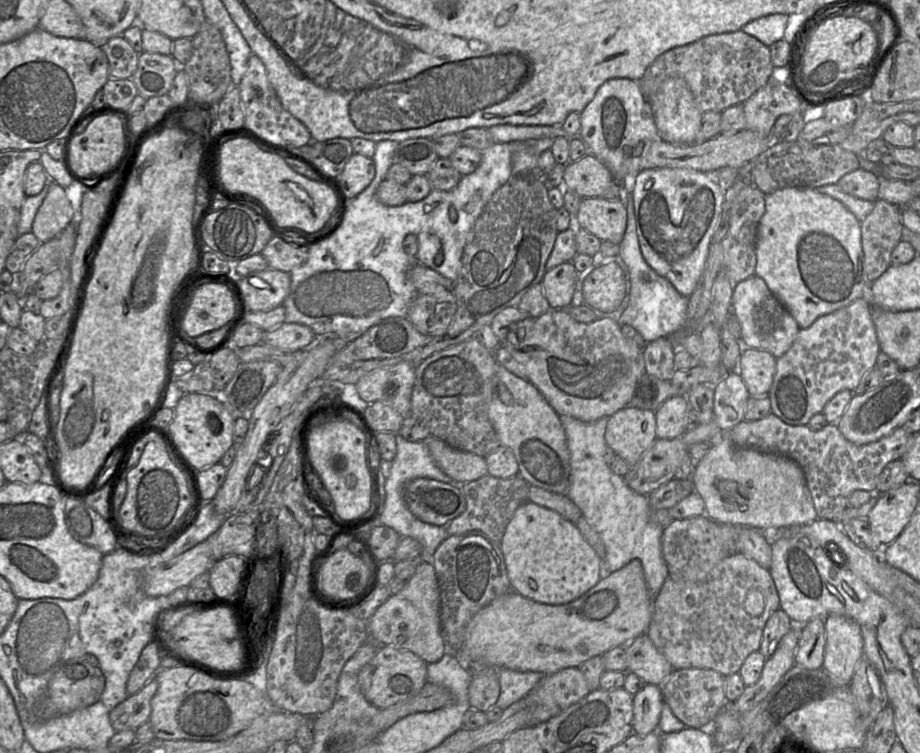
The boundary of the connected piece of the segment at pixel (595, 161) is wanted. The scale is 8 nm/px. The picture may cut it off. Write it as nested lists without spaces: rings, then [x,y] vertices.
[[[588,153],[577,161],[567,163],[563,185],[581,198],[602,197],[613,181],[608,167],[593,154]]]

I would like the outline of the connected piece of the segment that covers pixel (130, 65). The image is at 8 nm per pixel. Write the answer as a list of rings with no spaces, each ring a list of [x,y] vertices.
[[[122,36],[109,39],[101,46],[108,59],[110,78],[130,79],[137,69],[139,53]]]

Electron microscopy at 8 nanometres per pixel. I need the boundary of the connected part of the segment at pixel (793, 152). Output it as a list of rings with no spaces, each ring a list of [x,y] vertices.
[[[797,138],[792,142],[774,141],[751,162],[752,183],[765,195],[787,187],[818,188],[837,184],[849,172],[860,168],[859,155],[837,144],[814,144]]]

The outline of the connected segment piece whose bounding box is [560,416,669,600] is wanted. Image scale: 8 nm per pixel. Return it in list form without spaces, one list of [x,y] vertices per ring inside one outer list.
[[[560,416],[570,452],[570,485],[566,495],[579,507],[582,516],[604,543],[606,554],[602,560],[602,572],[613,573],[631,561],[639,560],[648,593],[655,600],[669,576],[661,548],[661,537],[665,528],[655,521],[649,497],[634,492],[624,478],[613,473],[604,461],[608,418],[583,422],[571,416]]]

